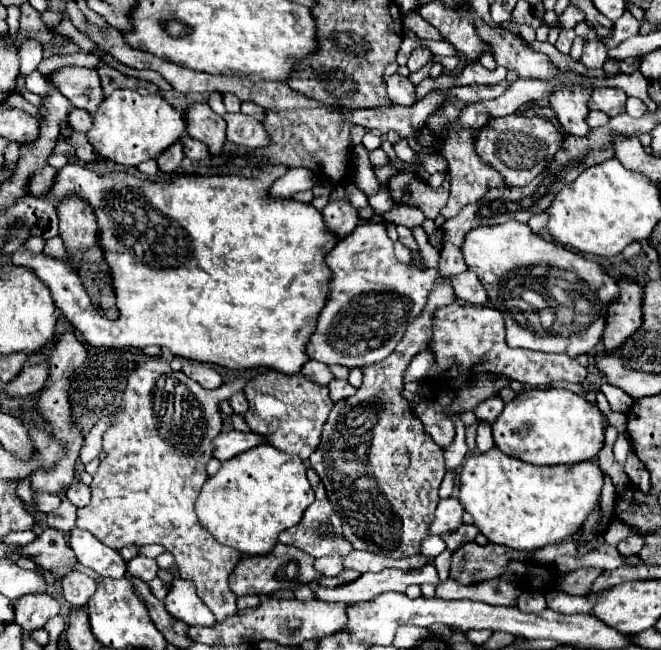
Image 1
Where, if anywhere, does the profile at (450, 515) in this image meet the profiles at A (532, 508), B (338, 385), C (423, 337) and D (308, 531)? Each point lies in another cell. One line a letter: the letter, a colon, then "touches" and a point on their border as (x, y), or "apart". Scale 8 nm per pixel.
A: touches (461, 503)
B: apart
C: touches (434, 517)
D: apart

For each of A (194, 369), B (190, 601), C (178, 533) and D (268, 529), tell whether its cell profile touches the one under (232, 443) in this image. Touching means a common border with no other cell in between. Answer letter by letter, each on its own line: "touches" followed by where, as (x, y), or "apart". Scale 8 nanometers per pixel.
A: apart
B: apart
C: touches (213, 441)
D: touches (244, 452)

